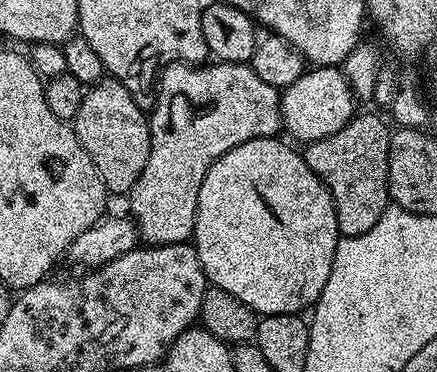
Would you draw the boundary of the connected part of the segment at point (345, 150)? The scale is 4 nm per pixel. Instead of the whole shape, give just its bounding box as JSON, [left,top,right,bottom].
[304,113,391,236]

